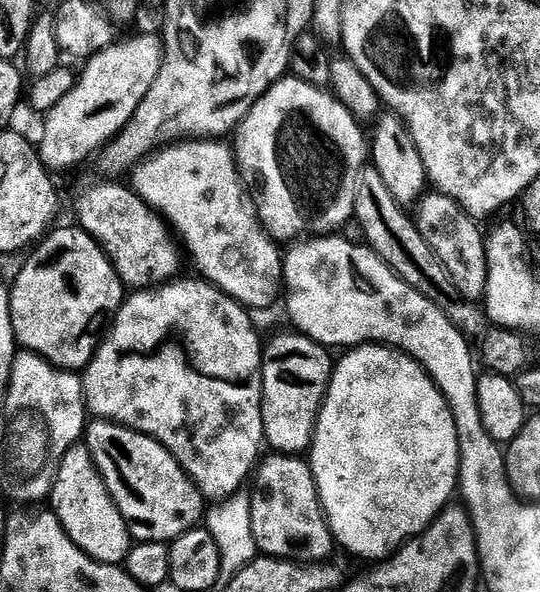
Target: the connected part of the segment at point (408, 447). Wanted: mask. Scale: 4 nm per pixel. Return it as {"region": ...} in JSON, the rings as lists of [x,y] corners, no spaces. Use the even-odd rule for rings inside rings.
{"region":[[[380,343],[353,347],[346,353],[349,354],[342,361],[336,362],[333,377],[329,381],[329,389],[325,393],[325,401],[321,404],[321,414],[317,417],[317,429],[313,432],[311,464],[313,477],[317,481],[317,490],[321,496],[321,505],[325,508],[325,519],[329,522],[329,530],[333,533],[334,542],[357,557],[366,557],[367,560],[373,561],[372,563],[377,563],[396,553],[405,542],[420,537],[445,512],[452,502],[449,500],[452,499],[453,493],[455,497],[459,489],[461,452],[455,431],[455,419],[447,407],[445,396],[439,391],[439,387],[435,387],[435,383],[418,361],[411,360],[396,348],[386,347]]]}

